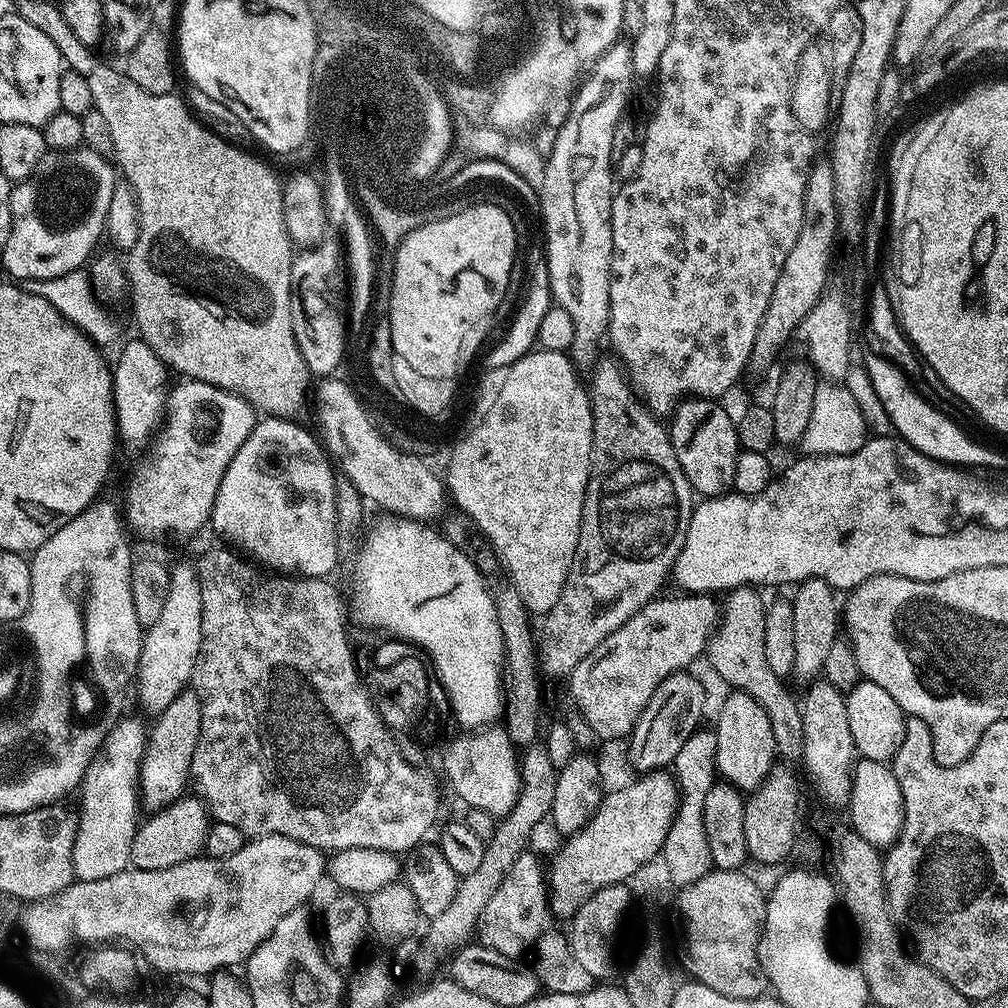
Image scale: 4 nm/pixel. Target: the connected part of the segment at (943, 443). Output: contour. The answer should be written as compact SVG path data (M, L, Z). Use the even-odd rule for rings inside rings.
M876 352L865 354L862 367L869 375L870 383L874 386L883 409L889 414L895 435L905 440L910 446L914 446L914 450L949 466L975 466L974 464L977 464L975 466L977 469L995 470L1001 465L1000 456L992 455L992 446L971 440L942 409L935 408L926 397L919 396L912 389L912 384L908 381L909 377L897 364L892 363L887 355ZM879 354L884 356L879 356Z

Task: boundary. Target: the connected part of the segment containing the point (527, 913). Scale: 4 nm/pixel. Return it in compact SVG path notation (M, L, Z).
M529 850L522 853L518 862L514 862L514 866L510 866L510 874L502 878L498 890L494 890L494 898L490 898L490 902L486 902L486 910L482 910L478 925L479 943L485 944L490 950L498 950L498 954L520 958L527 948L529 951L535 945L537 938L549 927L548 882L545 865L543 868L540 860L541 857L537 853Z

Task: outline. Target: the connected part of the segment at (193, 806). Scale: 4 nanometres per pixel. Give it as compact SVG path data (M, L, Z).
M181 795L179 799L153 811L148 821L141 823L130 846L131 867L142 870L166 870L178 862L195 860L205 851L210 827L210 813L203 800L195 795Z

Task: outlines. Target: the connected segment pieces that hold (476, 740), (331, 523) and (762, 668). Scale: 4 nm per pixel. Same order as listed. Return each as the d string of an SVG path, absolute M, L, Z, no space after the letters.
M481 726L463 733L444 752L444 772L468 808L484 808L499 818L516 804L520 793L518 754L503 726Z
M264 418L254 425L246 442L242 442L238 454L234 454L230 466L226 466L222 486L218 486L218 494L214 498L210 528L224 539L221 541L227 542L233 549L239 550L245 557L273 573L291 574L296 578L328 578L338 568L338 480L337 477L332 477L333 465L321 441L313 433L312 437L306 429L299 428L292 420L295 419Z
M755 587L733 588L727 593L726 599L722 604L722 615L719 625L708 642L706 649L706 660L712 663L712 668L725 680L732 690L739 690L750 694L750 698L754 698L754 702L758 702L758 706L762 706L762 710L766 710L766 718L770 718L770 730L774 730L774 746L776 747L776 755L781 761L792 762L788 760L799 761L804 754L804 731L802 730L802 714L800 713L800 704L792 697L792 692L787 688L785 681L778 674L774 674L774 670L770 670L770 666L766 662L766 650L764 649L764 639L766 638L766 600L759 596Z

